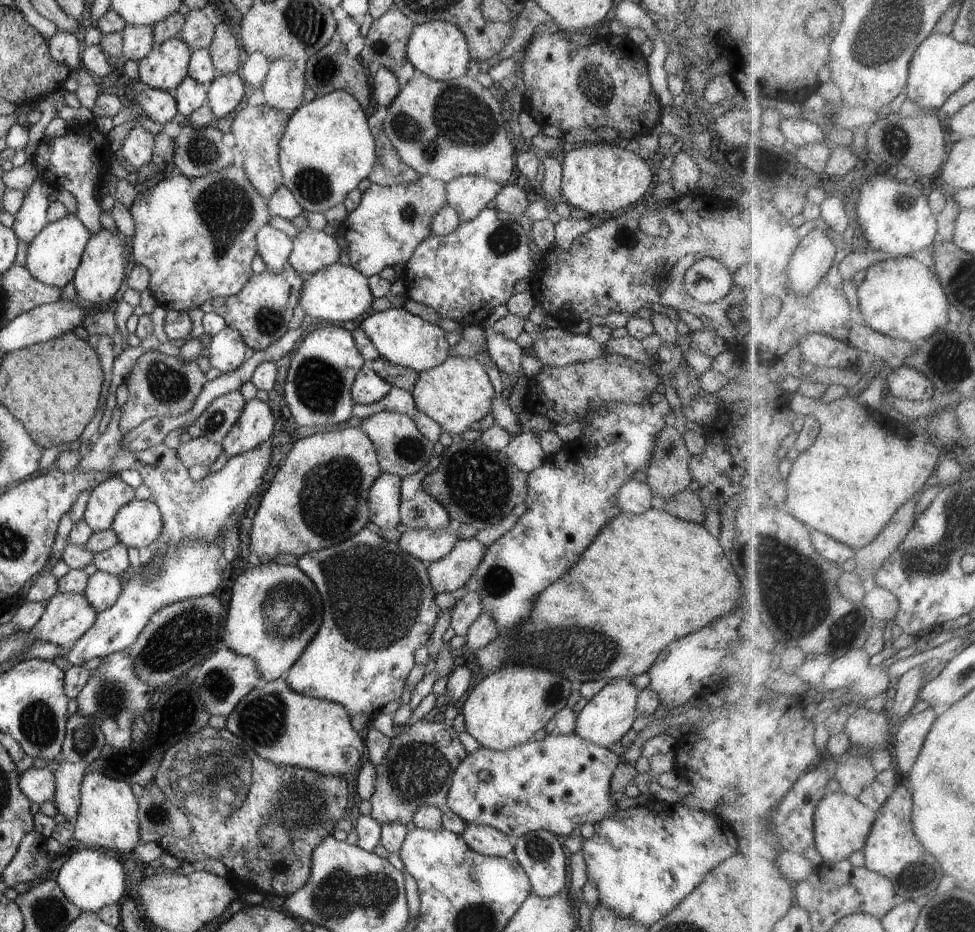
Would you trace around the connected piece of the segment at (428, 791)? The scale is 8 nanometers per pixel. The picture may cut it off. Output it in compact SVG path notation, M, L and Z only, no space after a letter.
M424 718L408 723L407 729L392 738L380 764L375 766L374 794L369 798L372 815L381 825L398 821L406 825L416 809L432 805L442 810L447 806L447 794L452 773L468 753L458 739L459 733L450 723L429 722Z

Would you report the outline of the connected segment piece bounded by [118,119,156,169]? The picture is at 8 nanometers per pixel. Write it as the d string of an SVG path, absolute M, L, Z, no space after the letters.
M138 119L134 121L137 122L137 125L128 132L124 144L118 150L118 156L139 169L152 160L156 135L144 129Z

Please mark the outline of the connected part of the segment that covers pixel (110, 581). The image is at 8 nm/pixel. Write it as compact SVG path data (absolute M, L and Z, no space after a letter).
M97 571L88 577L86 588L83 595L86 600L101 613L104 609L110 608L123 589L124 581L121 577Z

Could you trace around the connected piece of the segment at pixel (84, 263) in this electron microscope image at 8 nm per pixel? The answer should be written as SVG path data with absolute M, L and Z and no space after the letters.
M104 228L93 234L84 249L80 264L72 279L78 296L100 309L112 306L112 298L118 292L126 276L127 264L124 256L127 252L130 254L129 244L122 234L113 233Z

